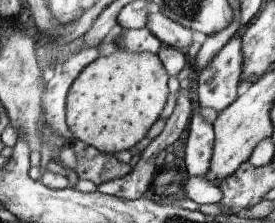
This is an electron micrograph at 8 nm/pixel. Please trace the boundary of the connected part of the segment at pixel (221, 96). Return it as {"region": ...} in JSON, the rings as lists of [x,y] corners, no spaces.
{"region":[[[237,33],[202,71],[198,80],[198,103],[217,113],[232,105],[238,95],[242,73],[242,38]]]}

